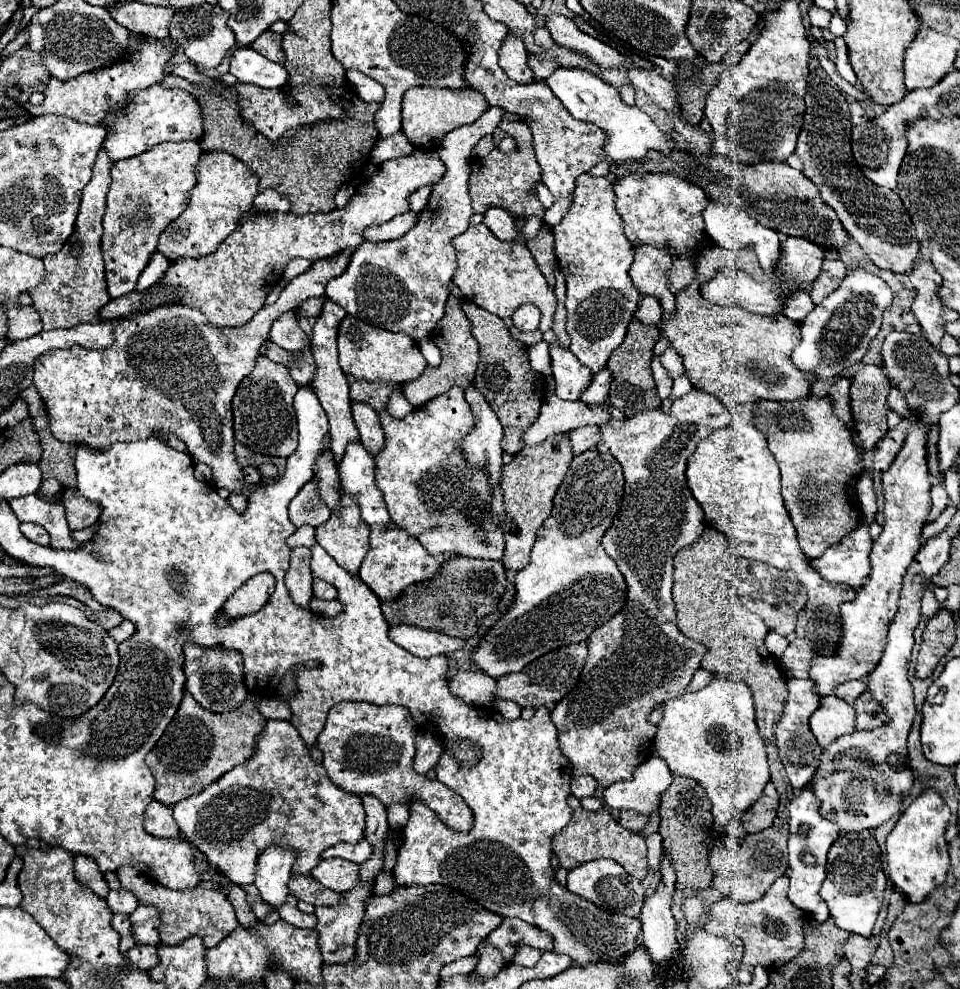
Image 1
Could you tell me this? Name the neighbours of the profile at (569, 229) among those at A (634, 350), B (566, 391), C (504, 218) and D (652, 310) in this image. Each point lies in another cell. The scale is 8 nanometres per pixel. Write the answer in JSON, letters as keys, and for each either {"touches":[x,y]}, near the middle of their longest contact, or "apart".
{"A":{"touches":[621,341]},"B":{"touches":[580,361]},"C":"apart","D":{"touches":[637,306]}}

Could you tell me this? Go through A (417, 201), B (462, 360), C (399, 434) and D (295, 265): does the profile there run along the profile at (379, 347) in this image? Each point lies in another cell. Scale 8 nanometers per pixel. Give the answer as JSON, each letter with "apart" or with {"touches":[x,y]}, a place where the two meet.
{"A":"apart","B":{"touches":[416,378]},"C":"apart","D":"apart"}

